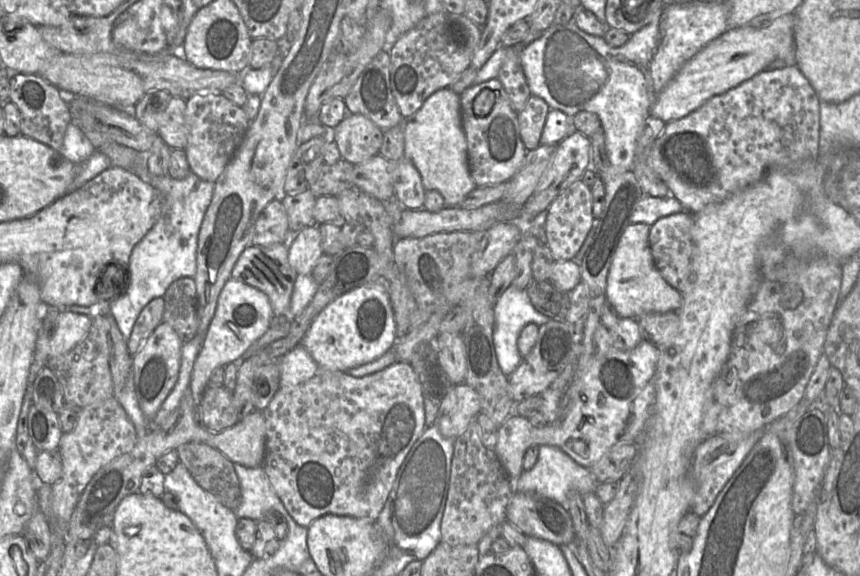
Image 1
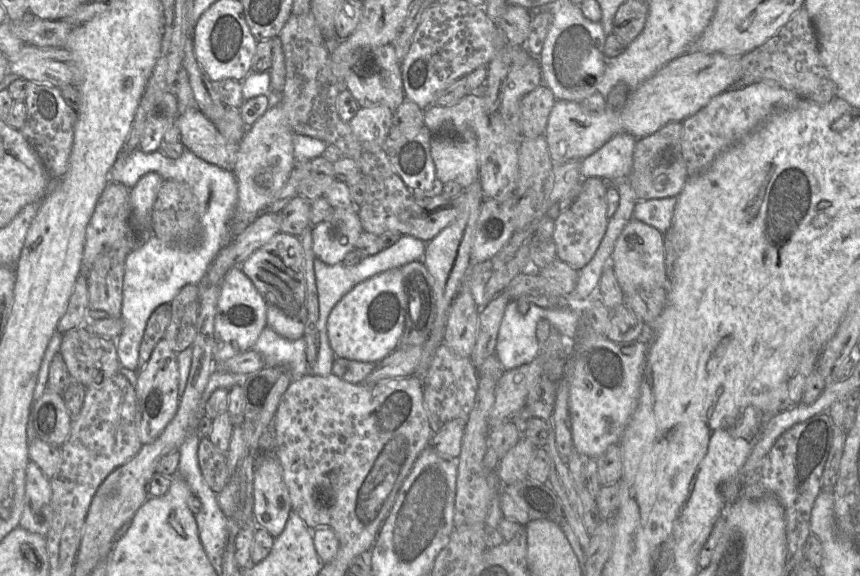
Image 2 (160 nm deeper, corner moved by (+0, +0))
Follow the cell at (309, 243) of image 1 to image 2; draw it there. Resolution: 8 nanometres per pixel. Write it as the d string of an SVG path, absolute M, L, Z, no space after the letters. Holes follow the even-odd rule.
M355 206L335 208L328 220L311 227L313 252L316 258L328 265L341 263L355 249L363 232Z

